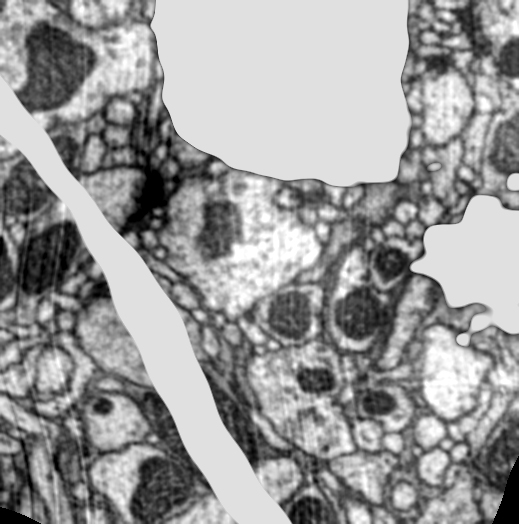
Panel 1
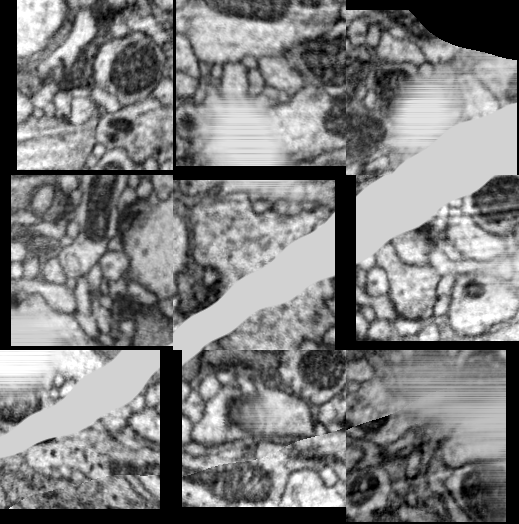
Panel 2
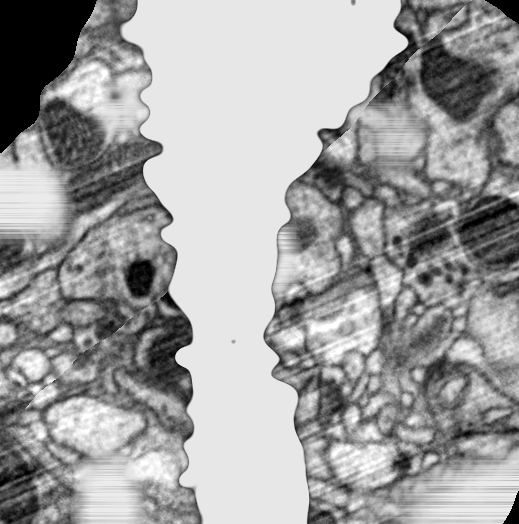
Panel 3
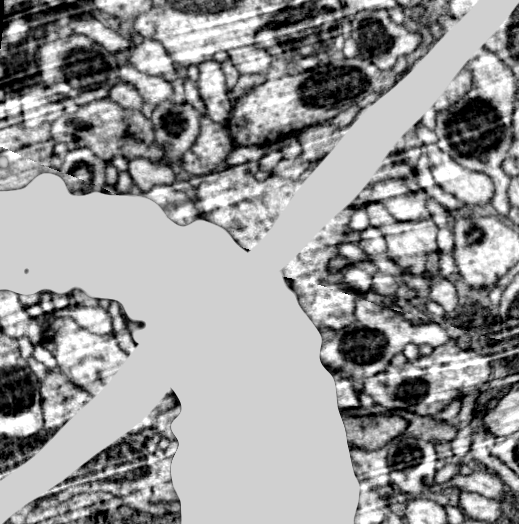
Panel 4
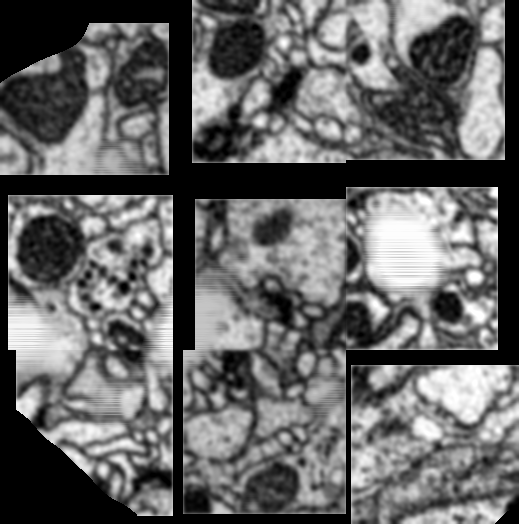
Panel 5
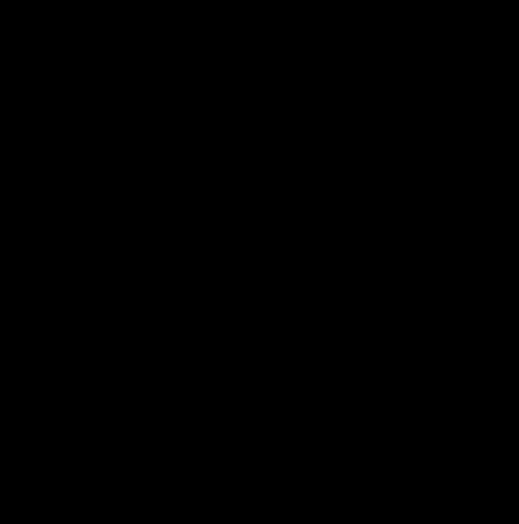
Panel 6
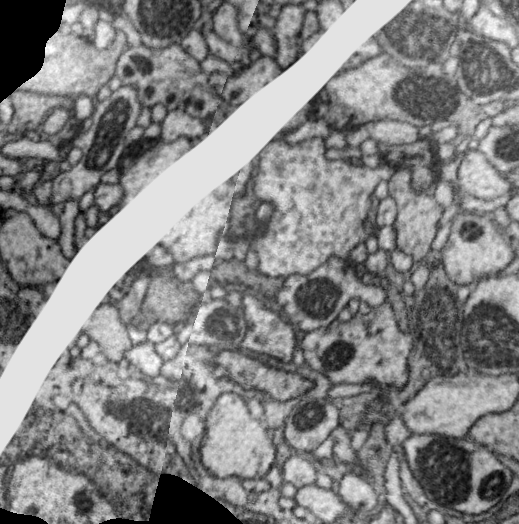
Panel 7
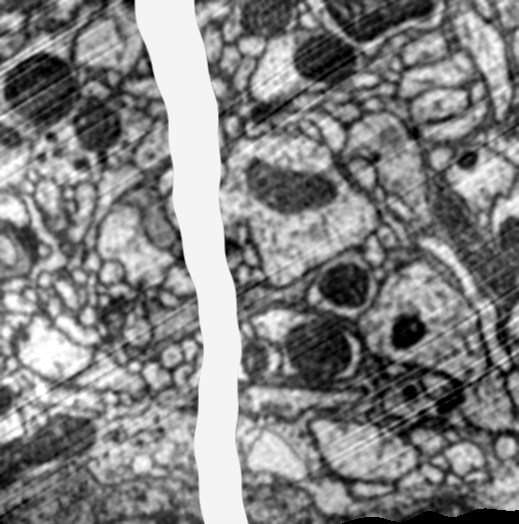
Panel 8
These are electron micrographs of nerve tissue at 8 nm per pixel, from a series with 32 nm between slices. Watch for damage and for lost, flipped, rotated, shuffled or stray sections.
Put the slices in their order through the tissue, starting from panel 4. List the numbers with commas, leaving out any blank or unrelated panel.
4, 2, 7, 5, 1, 3, 8

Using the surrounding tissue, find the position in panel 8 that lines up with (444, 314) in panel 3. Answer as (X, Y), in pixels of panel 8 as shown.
(45, 186)

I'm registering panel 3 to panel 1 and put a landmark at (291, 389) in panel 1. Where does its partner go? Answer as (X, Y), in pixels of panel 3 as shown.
(136, 251)

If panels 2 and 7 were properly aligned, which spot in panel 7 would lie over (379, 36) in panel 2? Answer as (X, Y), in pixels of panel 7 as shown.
(475, 6)

